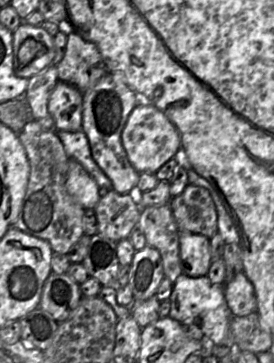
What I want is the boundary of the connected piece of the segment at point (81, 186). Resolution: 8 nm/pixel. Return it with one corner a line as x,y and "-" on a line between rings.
74,159
69,160
66,189
85,210
94,209
103,193
95,180

